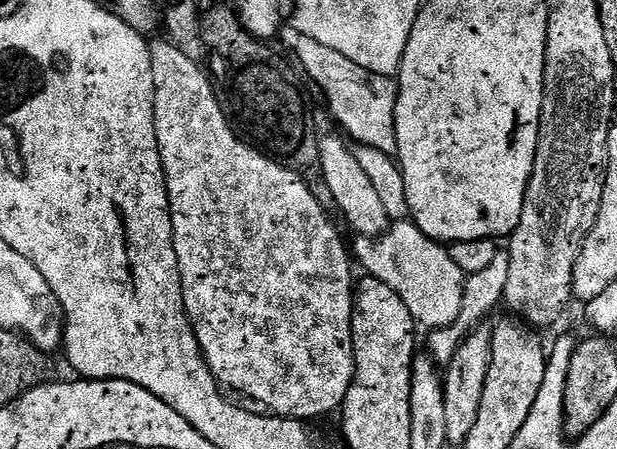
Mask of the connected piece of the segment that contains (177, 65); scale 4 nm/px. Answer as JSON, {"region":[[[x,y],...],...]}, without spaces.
{"region":[[[162,39],[162,41],[149,41],[149,50],[151,51],[151,75],[155,79],[155,133],[159,139],[159,153],[161,162],[163,163],[163,171],[165,172],[165,182],[167,183],[167,195],[169,196],[169,210],[171,211],[171,223],[173,224],[173,242],[175,243],[175,255],[179,259],[179,275],[183,283],[183,299],[185,300],[185,310],[189,316],[189,322],[193,324],[193,330],[197,336],[197,342],[201,348],[201,355],[208,363],[209,369],[213,372],[214,377],[222,386],[230,385],[233,389],[238,389],[241,393],[246,393],[249,397],[254,397],[257,401],[262,401],[266,405],[266,410],[272,411],[278,417],[287,417],[296,419],[302,423],[309,423],[312,417],[325,417],[328,413],[336,414],[340,410],[342,403],[345,401],[347,391],[353,382],[353,376],[357,370],[355,363],[355,355],[353,354],[353,298],[355,296],[355,276],[353,277],[354,262],[351,260],[351,249],[341,238],[339,230],[333,226],[331,218],[325,214],[325,209],[321,206],[321,201],[315,194],[309,190],[309,185],[304,181],[302,174],[296,169],[289,169],[281,164],[280,161],[264,154],[260,149],[249,144],[248,141],[242,139],[237,130],[229,124],[229,116],[223,111],[221,100],[217,97],[216,88],[211,80],[210,74],[195,59],[187,59],[187,55],[183,55],[183,51],[179,51],[179,47],[175,47],[172,41]]]}

